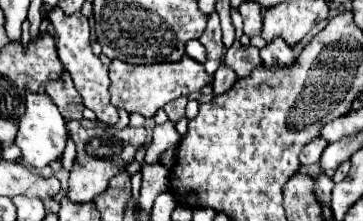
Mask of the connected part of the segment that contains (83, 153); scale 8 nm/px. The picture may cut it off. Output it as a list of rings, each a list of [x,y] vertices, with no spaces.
[[[70,120],[68,122],[68,134],[76,144],[76,160],[74,168],[70,172],[70,188],[68,188],[68,198],[72,202],[92,202],[96,194],[102,194],[108,188],[108,182],[114,174],[124,170],[130,162],[134,162],[134,156],[140,146],[146,142],[146,130],[144,128],[126,128],[122,132],[114,130],[108,132],[104,128],[82,128],[80,122]]]

